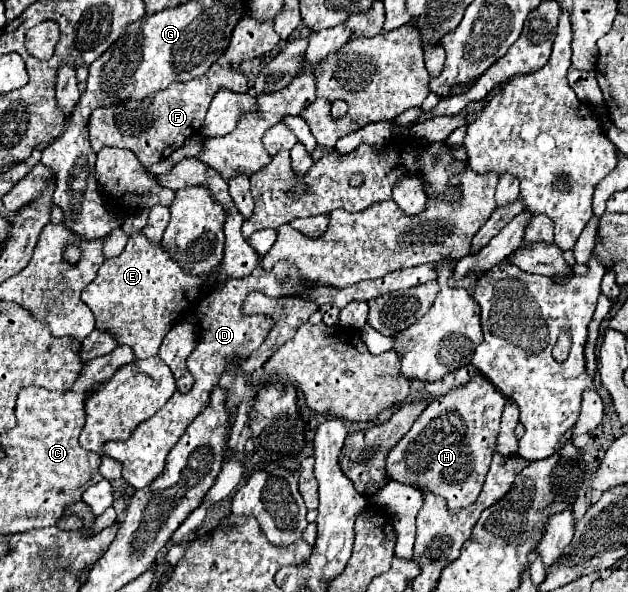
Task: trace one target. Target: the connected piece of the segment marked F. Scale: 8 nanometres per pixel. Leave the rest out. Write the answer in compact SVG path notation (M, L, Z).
M215 62L203 76L189 82L175 82L169 88L155 92L147 100L127 100L111 108L97 108L87 124L91 150L99 152L103 146L129 148L137 154L143 166L153 166L165 160L173 150L183 146L191 136L199 132L213 94L223 86L233 88L235 92L249 90L247 78L241 72L223 68Z

